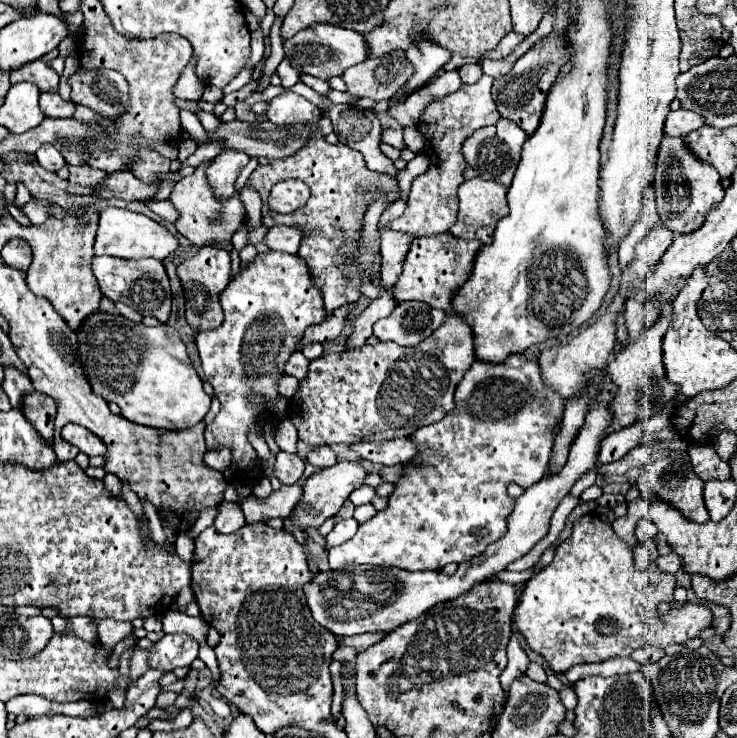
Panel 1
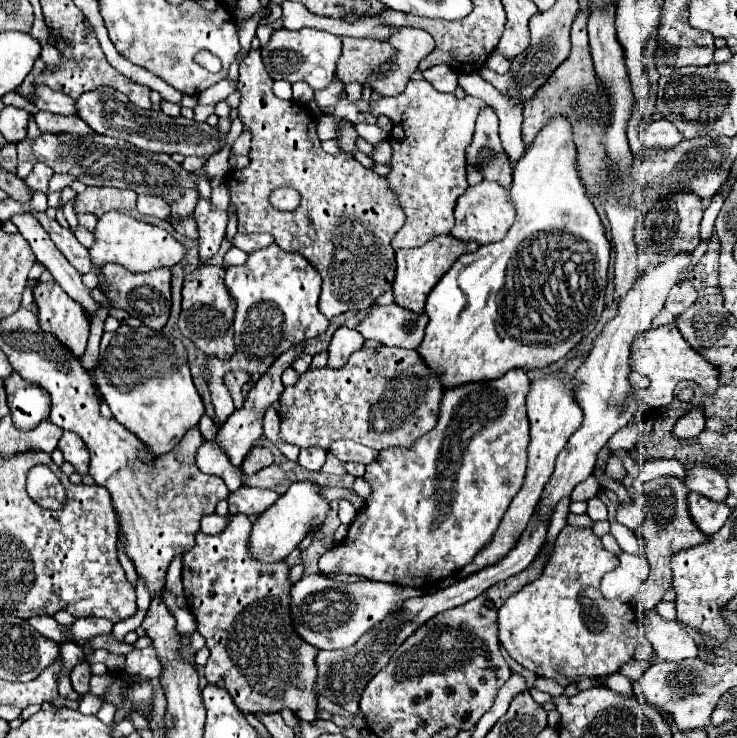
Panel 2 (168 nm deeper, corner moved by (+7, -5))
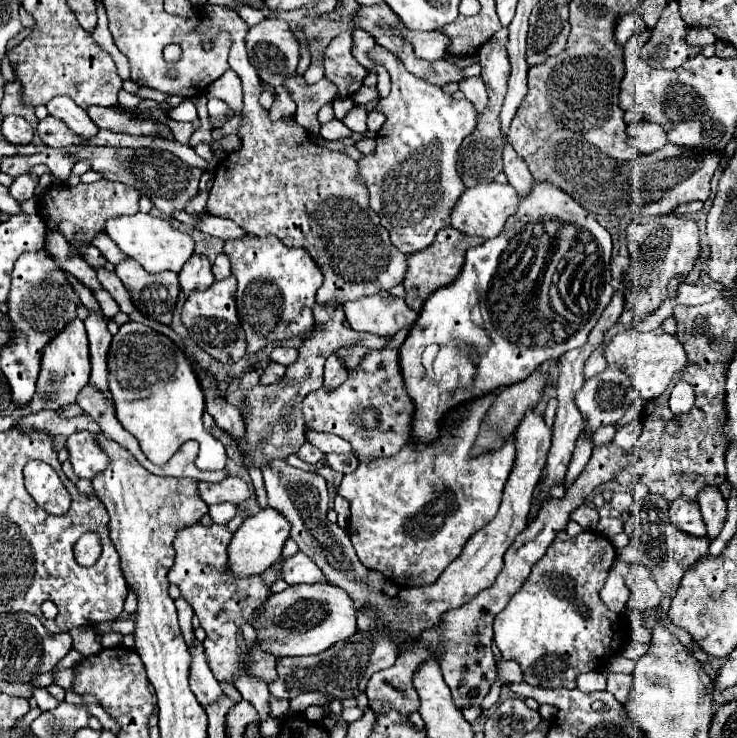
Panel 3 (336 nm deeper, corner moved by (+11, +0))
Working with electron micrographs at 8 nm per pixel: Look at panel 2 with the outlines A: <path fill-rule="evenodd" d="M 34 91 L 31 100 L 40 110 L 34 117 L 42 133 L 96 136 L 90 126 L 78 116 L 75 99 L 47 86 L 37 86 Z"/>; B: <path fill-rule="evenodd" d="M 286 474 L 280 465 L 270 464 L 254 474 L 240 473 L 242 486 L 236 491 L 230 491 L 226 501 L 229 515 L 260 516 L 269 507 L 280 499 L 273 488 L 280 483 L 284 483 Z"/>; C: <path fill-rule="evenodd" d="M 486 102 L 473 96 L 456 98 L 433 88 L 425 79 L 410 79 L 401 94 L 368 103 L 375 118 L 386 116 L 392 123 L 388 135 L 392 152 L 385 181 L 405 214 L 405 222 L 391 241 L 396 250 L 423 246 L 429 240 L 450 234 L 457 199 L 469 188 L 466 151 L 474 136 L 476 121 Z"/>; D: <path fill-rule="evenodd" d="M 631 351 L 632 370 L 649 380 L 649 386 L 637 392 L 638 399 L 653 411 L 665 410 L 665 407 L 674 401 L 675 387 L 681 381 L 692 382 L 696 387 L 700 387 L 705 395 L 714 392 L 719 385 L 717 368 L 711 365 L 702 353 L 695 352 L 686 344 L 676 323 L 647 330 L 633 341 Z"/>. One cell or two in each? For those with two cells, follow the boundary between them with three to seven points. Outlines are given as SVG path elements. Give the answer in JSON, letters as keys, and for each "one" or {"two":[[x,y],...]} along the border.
{"A":{"two":[[40,111],[49,111],[61,115],[77,115]]},"B":{"two":[[242,485],[257,487],[272,489]]},"C":"one","D":"one"}

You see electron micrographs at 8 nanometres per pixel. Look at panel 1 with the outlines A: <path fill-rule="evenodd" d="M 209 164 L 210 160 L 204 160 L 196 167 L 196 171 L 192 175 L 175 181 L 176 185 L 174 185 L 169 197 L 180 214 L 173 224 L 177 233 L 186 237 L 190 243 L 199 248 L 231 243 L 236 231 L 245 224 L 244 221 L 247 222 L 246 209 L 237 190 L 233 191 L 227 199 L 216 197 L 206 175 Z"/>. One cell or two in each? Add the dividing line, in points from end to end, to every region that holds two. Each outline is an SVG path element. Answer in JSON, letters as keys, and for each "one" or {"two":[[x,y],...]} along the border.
{"A":"one"}

